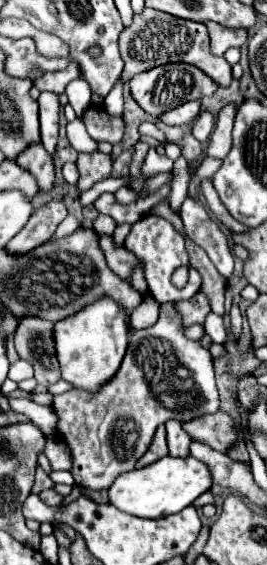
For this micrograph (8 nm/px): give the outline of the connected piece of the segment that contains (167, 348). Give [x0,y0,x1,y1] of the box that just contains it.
[52,304,218,490]

